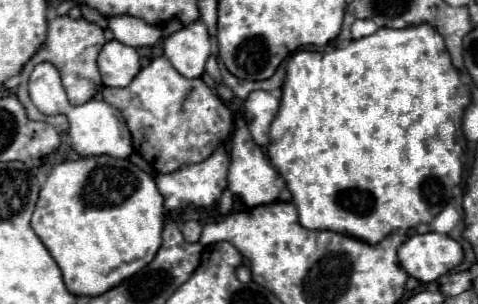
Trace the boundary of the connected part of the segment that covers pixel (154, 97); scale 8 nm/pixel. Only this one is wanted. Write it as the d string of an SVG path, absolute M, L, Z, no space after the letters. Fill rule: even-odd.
M155 57L137 73L131 85L123 89L105 87L103 99L123 113L133 135L135 151L161 173L205 161L233 131L233 113L219 95L201 79L185 79L179 75L167 57Z

